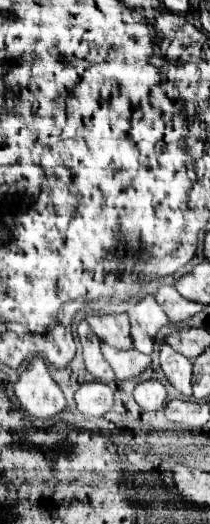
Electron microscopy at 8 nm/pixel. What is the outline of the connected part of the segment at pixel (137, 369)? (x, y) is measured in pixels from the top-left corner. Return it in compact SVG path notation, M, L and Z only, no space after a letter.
M102 344L102 354L104 354L106 362L112 366L112 370L116 372L118 380L138 378L152 362L150 356L146 356L138 350L116 350L108 344Z

